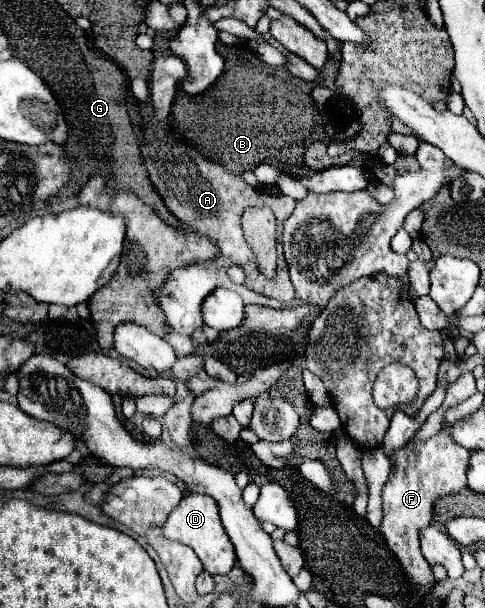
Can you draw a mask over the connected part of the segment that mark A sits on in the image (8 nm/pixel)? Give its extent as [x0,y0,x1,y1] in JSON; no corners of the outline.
[141,55,295,302]

